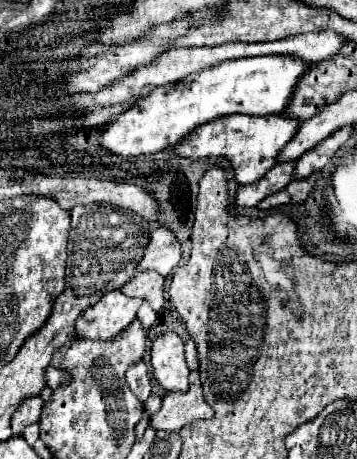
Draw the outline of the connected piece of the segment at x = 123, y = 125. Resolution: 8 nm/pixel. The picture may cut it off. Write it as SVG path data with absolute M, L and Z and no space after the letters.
M254 56L216 64L208 70L186 76L176 84L152 90L144 100L136 102L118 118L108 120L98 144L110 154L130 158L166 150L178 144L194 128L220 116L282 114L306 68L308 64L304 60L292 60L290 56Z

